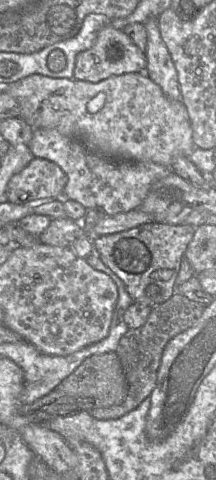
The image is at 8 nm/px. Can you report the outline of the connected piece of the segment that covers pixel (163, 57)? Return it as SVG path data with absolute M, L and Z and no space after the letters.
M150 17L144 23L147 31L145 74L156 83L170 99L180 101L178 75L171 55L160 35L158 18Z

